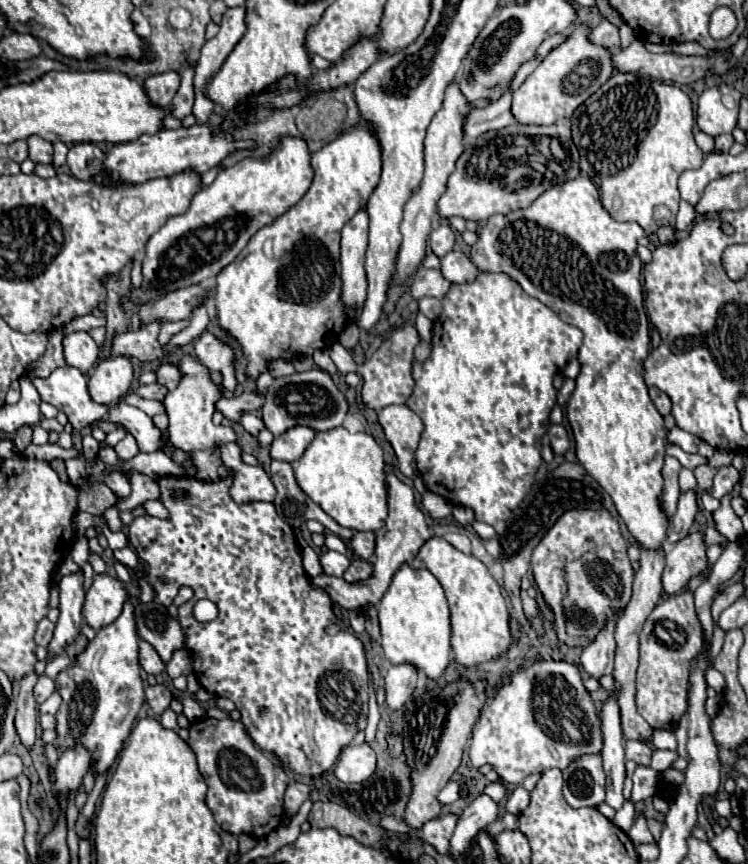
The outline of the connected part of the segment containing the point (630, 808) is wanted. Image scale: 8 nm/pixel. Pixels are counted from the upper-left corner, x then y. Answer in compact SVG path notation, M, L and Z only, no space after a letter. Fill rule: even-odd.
M626 800L621 809L616 811L613 823L624 832L628 832L635 820L635 804Z

